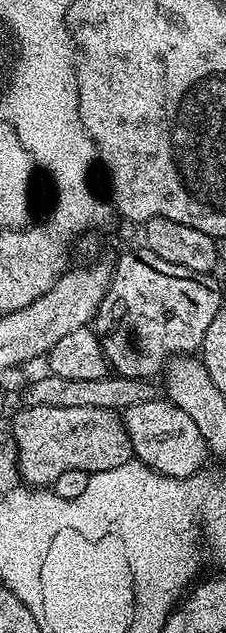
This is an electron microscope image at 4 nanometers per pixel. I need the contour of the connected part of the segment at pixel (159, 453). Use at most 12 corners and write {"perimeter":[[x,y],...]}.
{"perimeter":[[168,398],[124,409],[134,457],[194,476],[209,447]]}

